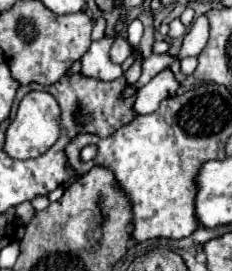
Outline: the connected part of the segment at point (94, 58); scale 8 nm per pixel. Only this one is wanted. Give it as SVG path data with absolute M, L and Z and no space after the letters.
M122 16L116 26L114 26L114 36L104 36L96 42L92 42L90 50L82 56L82 74L90 76L90 78L98 78L98 80L116 80L122 76L122 68L116 66L110 56L108 50L114 42L114 38L126 28L126 16Z

